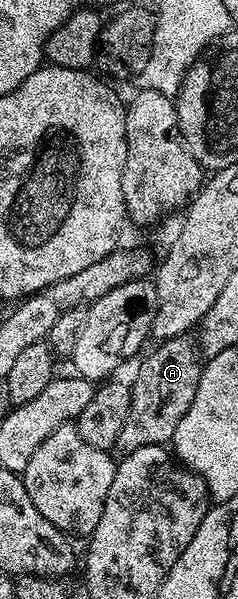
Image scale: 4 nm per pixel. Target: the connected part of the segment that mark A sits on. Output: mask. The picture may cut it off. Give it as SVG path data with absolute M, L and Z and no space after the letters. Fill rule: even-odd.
M188 336L173 337L156 347L158 349L138 367L137 378L131 381L131 411L127 411L127 423L123 423L116 444L122 454L139 447L172 442L175 427L179 427L179 419L187 415L187 407L191 407L191 399L195 399L199 387L203 357Z

